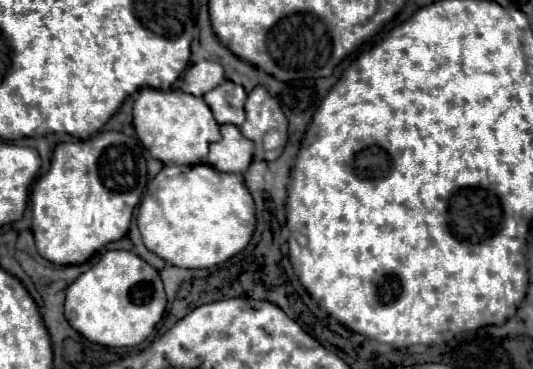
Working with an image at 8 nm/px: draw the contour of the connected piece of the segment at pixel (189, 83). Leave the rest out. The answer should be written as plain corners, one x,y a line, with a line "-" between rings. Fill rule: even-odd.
199,61
185,71
181,89
185,93
201,97
213,87
217,87
223,79
223,67
217,61

